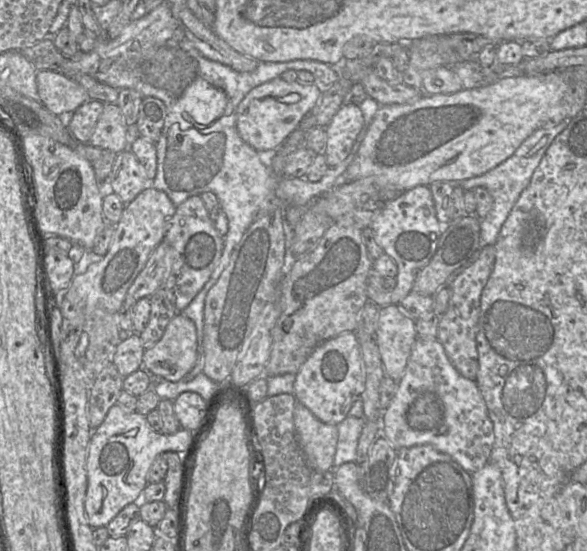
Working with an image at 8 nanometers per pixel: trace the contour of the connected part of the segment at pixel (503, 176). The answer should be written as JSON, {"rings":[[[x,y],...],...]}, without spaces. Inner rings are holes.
{"rings":[[[564,119],[559,124],[551,127],[542,127],[535,130],[522,144],[517,148],[512,156],[490,171],[470,178],[467,180],[444,181],[450,183],[454,188],[461,186],[465,191],[473,190],[476,187],[486,188],[494,199],[493,207],[490,212],[481,220],[480,227],[480,248],[487,245],[494,245],[514,204],[520,197],[523,190],[529,185],[531,177],[538,167],[546,150],[551,145],[555,137],[560,134],[569,124],[569,120]]]}

